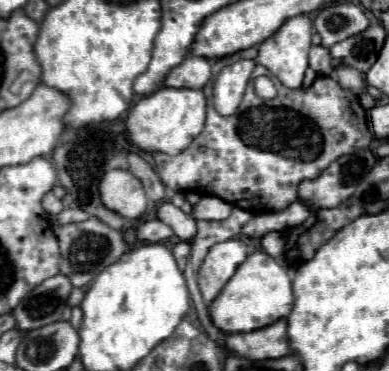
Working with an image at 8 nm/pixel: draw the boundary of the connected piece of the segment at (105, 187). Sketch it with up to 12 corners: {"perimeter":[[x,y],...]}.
{"perimeter":[[109,170],[101,200],[123,218],[139,218],[147,196],[129,170]]}

